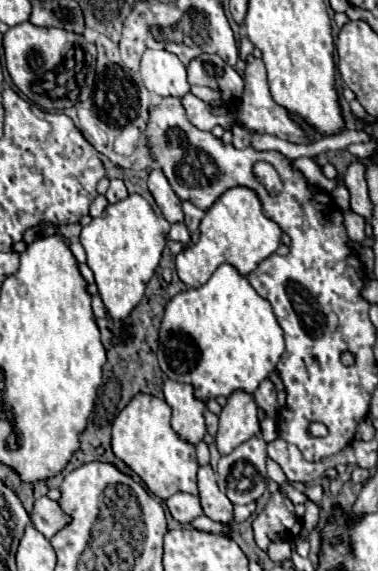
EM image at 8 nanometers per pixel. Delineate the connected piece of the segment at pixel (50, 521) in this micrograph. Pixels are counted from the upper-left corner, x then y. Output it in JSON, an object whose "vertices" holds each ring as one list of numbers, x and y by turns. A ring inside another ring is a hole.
{"vertices":[[41,496,33,504,31,522,45,538,51,538,57,530,61,530,67,524,67,516,61,512,61,508,55,500]]}

